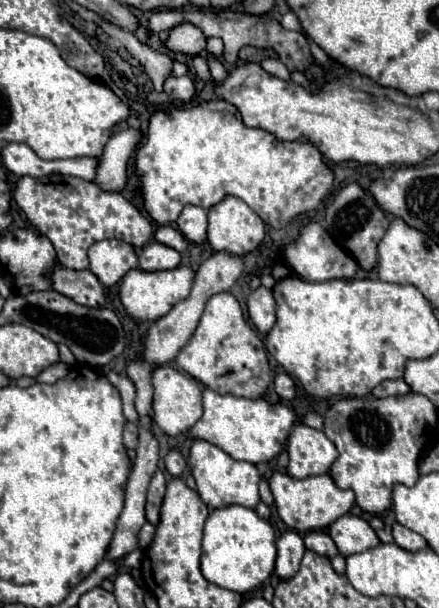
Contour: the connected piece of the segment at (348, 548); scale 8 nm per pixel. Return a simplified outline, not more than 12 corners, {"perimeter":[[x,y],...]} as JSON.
{"perimeter":[[345,514],[329,526],[343,556],[381,544],[369,522]]}

